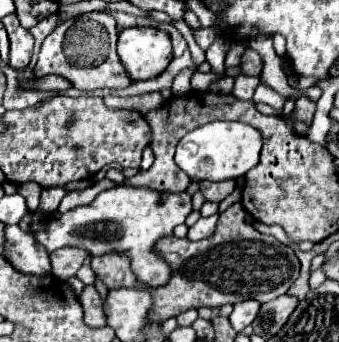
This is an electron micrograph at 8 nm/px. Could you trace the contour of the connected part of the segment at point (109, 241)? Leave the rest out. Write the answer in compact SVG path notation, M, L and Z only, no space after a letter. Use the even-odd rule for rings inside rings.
M119 185L103 191L91 205L77 207L67 213L53 213L47 221L47 231L35 233L37 241L51 253L59 247L83 247L91 255L103 253L127 253L131 267L141 283L147 287L167 283L171 269L153 253L157 239L173 233L173 227L185 223L193 211L193 197L189 193L161 193L147 187Z

